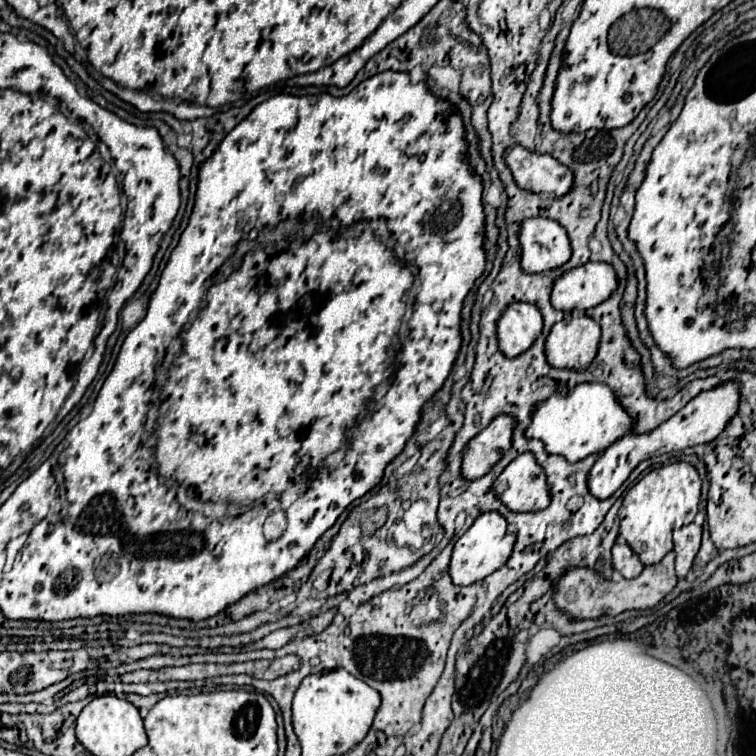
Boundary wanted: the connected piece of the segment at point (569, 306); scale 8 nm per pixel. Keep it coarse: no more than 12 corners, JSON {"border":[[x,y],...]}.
{"border":[[606,262],[576,266],[552,284],[556,310],[588,310],[618,286]]}

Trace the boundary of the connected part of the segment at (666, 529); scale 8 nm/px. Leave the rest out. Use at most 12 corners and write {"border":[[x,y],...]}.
{"border":[[688,462],[648,472],[626,496],[620,536],[650,566],[698,513]]}

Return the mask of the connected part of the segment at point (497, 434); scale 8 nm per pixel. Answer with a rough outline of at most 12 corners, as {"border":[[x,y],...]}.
{"border":[[496,416],[462,454],[462,476],[482,478],[510,448],[512,416]]}

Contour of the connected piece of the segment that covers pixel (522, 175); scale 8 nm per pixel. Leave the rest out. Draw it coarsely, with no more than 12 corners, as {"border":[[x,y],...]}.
{"border":[[516,144],[504,162],[524,190],[564,196],[572,172]]}

